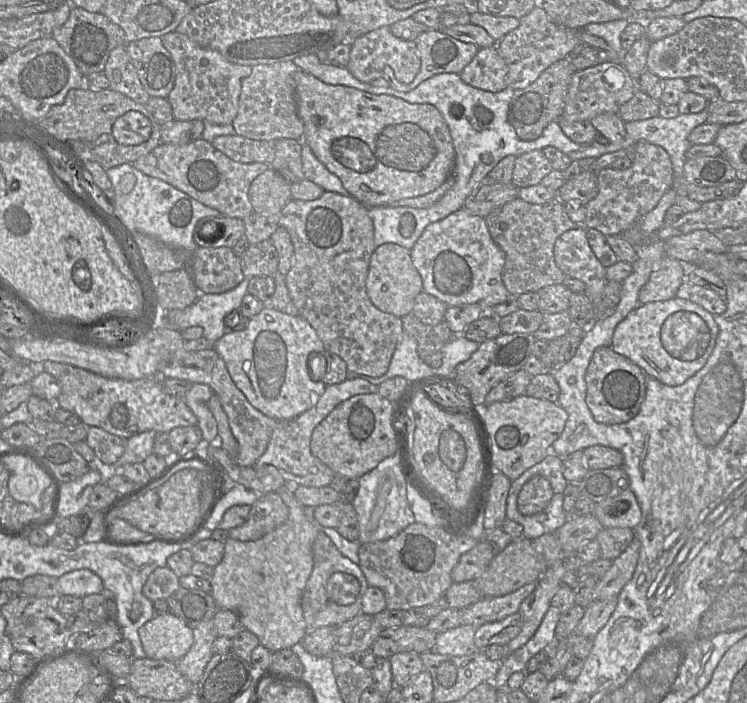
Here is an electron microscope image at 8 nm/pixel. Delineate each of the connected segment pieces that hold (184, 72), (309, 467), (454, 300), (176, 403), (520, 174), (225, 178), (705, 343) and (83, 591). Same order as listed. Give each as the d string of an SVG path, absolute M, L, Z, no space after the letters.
M177 31L169 32L160 38L176 67L175 84L167 98L174 118L232 125L239 109L242 81L251 74L252 67L231 63L220 52L201 47Z
M360 378L346 379L338 384L327 385L325 392L312 408L293 419L277 422L266 451L254 466L257 468L276 468L287 482L287 485L307 487L329 486L336 473L312 454L310 447L312 433L341 402L356 395L371 393L378 393L378 386Z
M461 208L442 220L429 224L410 250L414 267L420 274L423 292L436 297L448 307L479 305L483 309L507 301L510 297L502 281L505 254L490 236L486 219Z
M44 361L43 369L56 378L61 386L56 406L76 413L87 426L100 427L122 438L148 430L169 433L176 427L197 426L197 418L183 398L163 391L161 376L136 380L109 378L55 361Z
M543 150L526 152L515 160L512 183L519 189L538 185L552 170Z
M203 138L186 145L160 143L152 151L134 161L132 165L144 174L160 179L200 203L216 209L223 216L242 220L254 213L249 200L251 183L270 167L267 163L236 162Z
M675 297L670 300L666 300L666 301L657 301L657 302L651 302L651 303L639 305L636 309L631 311L626 316L626 318L624 320L622 320L616 326L614 333L613 333L610 347L613 351L624 356L625 358L630 360L632 363L637 365L644 372L644 379L645 379L645 374L648 374L664 385L671 386L671 387L677 387L677 386L682 385L685 381L687 381L690 377L692 377L701 368L704 367L708 358L710 357L711 353L713 352L713 349L715 347L716 340L718 337L718 332L719 332L718 326L715 322L714 316L711 313L709 313L708 311L703 309L700 305L698 305L694 302Z
M77 569L58 578L59 595L72 595L83 598L87 595L104 592L101 578L89 569Z

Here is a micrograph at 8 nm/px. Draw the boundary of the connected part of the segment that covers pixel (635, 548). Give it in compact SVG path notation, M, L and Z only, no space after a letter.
M636 538L612 561L610 569L599 580L596 600L618 599L623 587L632 578L640 555L640 541Z

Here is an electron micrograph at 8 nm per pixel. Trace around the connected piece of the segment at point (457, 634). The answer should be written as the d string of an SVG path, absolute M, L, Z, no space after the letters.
M459 624L437 634L435 644L430 650L437 654L450 656L464 656L475 651L474 633L476 628Z

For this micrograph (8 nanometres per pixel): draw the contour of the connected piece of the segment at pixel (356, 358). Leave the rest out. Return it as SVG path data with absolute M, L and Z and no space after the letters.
M324 191L315 200L291 199L280 213L279 226L290 234L294 256L293 265L286 275L286 286L290 297L304 317L315 329L325 349L340 356L347 364L348 371L370 377L384 375L403 333L402 319L380 311L371 302L366 288L370 260L376 249L374 225L368 208L353 197Z

